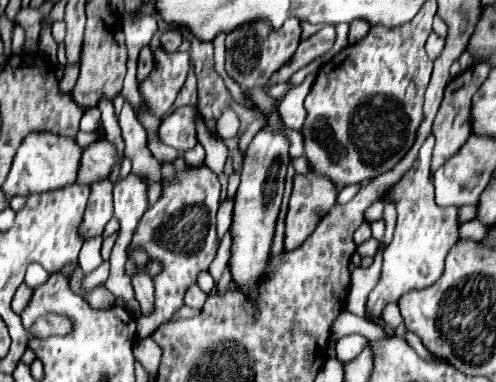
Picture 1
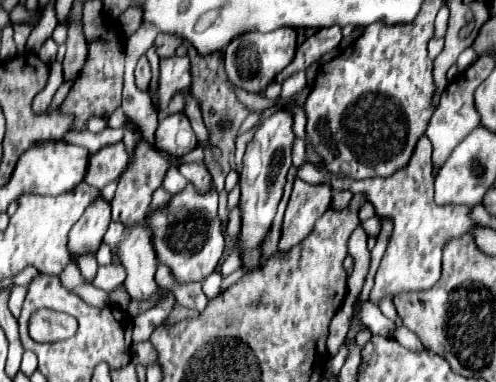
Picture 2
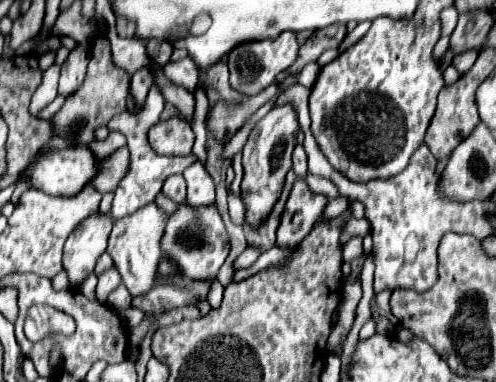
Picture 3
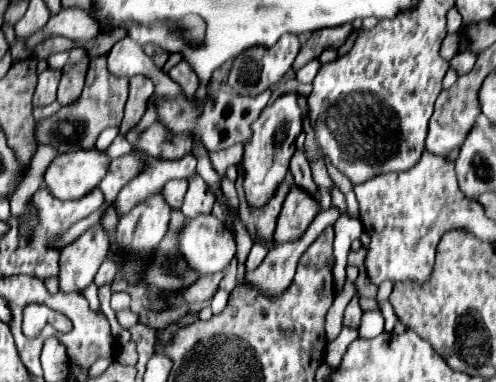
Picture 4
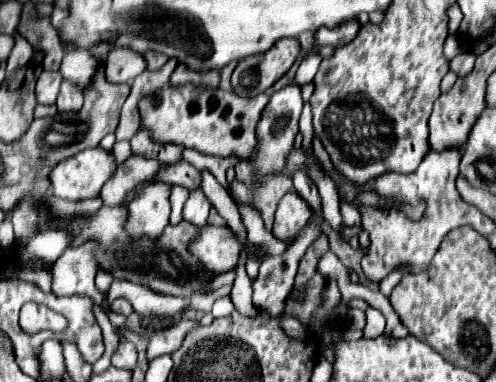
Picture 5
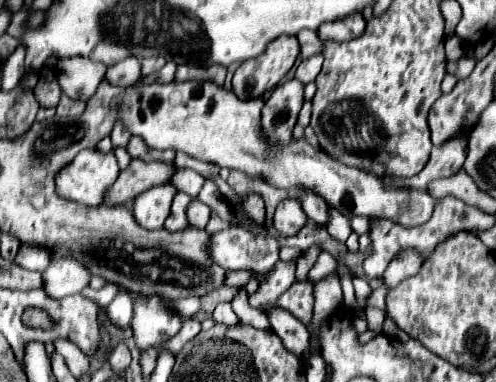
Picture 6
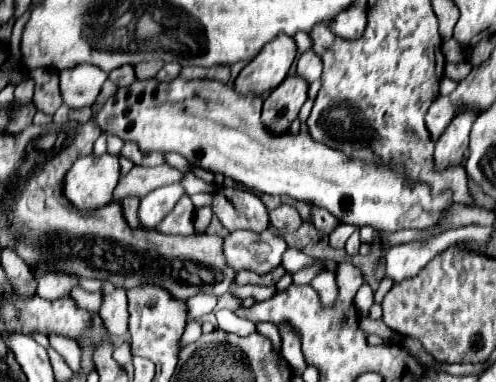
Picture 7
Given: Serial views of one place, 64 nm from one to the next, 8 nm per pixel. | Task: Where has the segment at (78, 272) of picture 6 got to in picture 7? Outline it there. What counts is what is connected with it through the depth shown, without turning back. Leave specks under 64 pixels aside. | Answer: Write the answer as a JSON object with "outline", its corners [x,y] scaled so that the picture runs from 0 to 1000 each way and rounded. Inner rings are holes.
{"outline":[[[97,707],[85,723],[73,728],[77,738],[77,775],[89,775],[93,785],[117,785],[129,780],[145,764],[149,749],[157,749],[161,728],[145,723],[137,712],[117,712],[117,707]]]}

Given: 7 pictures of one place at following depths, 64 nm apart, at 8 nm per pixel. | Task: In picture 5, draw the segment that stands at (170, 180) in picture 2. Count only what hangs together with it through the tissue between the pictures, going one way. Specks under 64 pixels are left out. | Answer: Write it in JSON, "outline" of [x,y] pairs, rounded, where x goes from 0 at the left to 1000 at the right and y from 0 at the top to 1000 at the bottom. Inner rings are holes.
{"outline":[[[359,482],[347,487],[347,508],[343,508],[343,529],[347,529],[347,565],[343,565],[343,586],[355,586],[367,576],[367,539],[379,518],[379,492],[367,492]]]}

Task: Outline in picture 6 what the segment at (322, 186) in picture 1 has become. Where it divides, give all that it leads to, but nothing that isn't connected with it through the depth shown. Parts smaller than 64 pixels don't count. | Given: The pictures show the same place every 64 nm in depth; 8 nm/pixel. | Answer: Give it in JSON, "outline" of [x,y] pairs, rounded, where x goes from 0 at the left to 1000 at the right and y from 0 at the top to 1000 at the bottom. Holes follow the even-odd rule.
{"outline":[[[577,518],[556,545],[552,597],[565,618],[593,618],[617,586],[617,576],[621,576],[621,565],[609,555],[605,529],[589,524],[589,518]]]}

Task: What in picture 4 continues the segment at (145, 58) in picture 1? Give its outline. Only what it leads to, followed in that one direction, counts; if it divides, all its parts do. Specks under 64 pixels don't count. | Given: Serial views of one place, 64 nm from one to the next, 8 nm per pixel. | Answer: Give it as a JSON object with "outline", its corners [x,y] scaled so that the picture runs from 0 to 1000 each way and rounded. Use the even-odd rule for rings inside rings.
{"outline":[[[282,194],[282,199],[262,204],[262,251],[258,251],[250,314],[246,314],[246,330],[242,330],[246,351],[250,351],[250,335],[258,335],[258,325],[274,325],[274,314],[282,314],[282,304],[290,298],[294,267],[306,246],[310,246],[310,220],[298,199]]]}

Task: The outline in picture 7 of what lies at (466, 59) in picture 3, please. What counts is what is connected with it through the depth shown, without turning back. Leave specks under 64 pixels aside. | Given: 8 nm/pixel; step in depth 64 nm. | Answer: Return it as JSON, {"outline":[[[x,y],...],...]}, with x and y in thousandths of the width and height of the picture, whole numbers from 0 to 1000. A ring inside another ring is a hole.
{"outline":[[[935,157],[935,162],[923,162],[923,168],[899,168],[895,194],[899,194],[903,204],[927,215],[940,194],[948,194],[948,183],[952,183],[952,168],[944,168],[944,162]]]}

